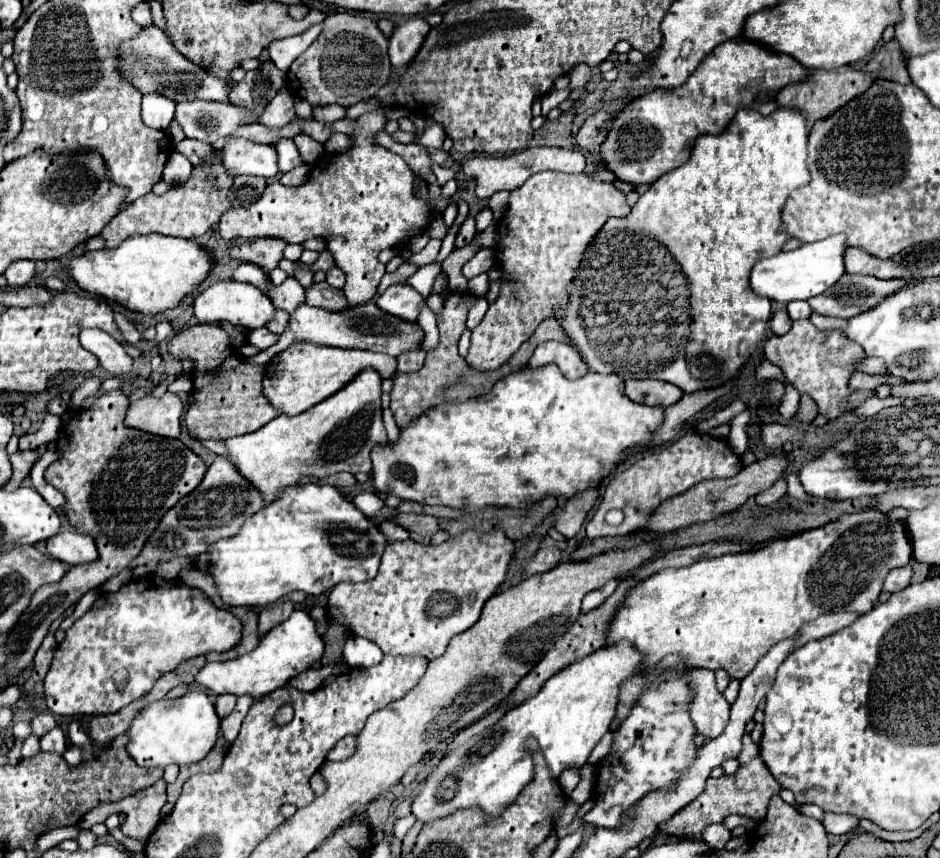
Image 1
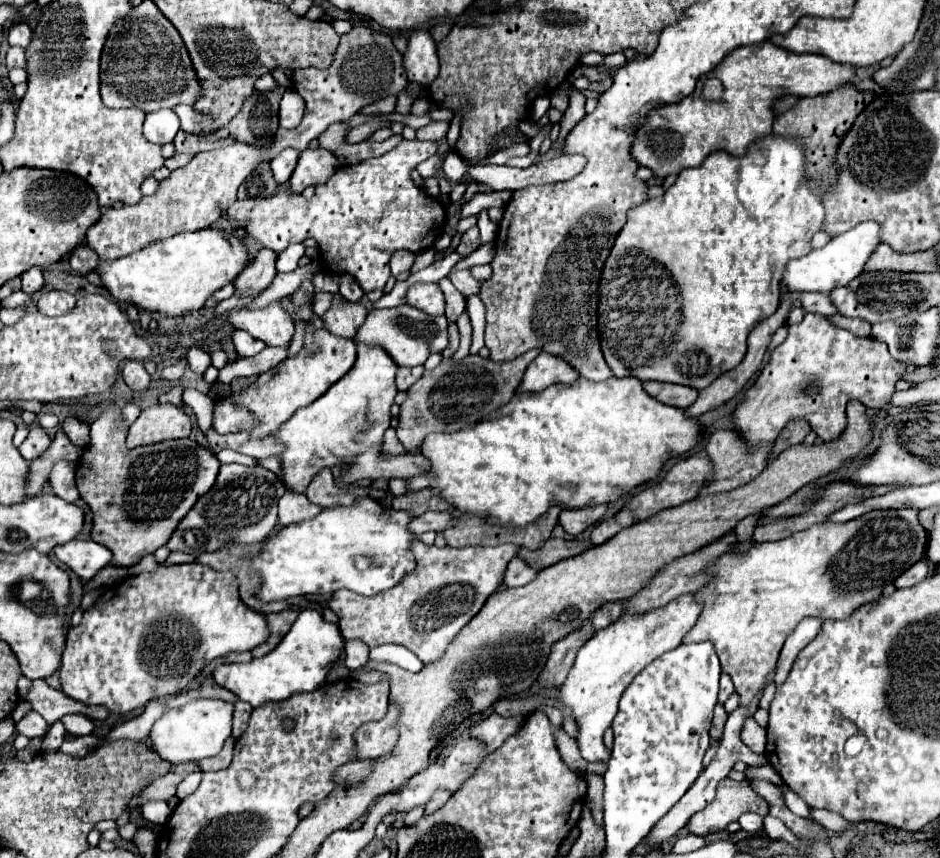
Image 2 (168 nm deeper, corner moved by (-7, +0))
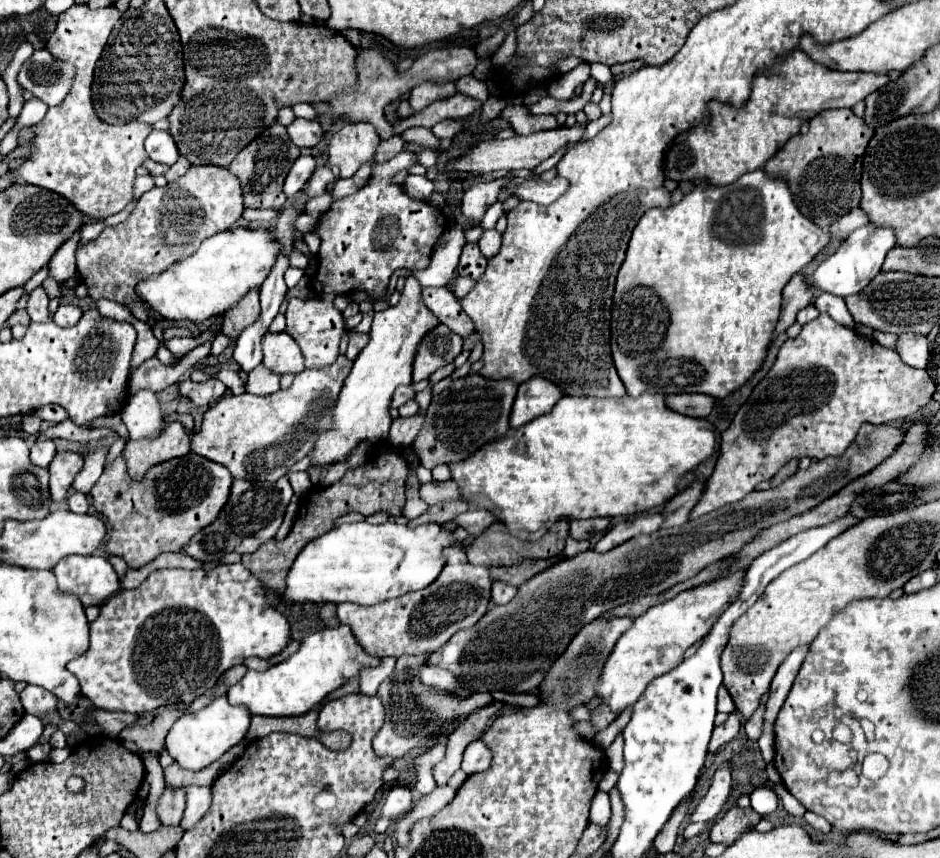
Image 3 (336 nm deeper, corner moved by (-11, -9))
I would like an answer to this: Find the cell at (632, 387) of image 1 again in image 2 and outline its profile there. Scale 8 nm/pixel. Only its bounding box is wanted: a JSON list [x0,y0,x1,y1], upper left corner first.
[642,381,698,409]

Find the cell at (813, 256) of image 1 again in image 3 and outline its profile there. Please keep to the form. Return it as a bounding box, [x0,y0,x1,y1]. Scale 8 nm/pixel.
[810,224,896,298]

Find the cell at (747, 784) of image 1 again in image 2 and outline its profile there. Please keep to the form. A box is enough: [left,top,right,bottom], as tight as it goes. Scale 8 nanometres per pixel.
[686,779,768,835]

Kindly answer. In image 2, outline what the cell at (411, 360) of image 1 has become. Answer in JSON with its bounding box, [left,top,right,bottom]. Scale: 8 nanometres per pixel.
[396,367,424,391]

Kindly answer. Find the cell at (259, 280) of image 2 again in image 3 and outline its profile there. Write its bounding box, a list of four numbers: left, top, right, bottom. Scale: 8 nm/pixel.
[222,290,260,340]

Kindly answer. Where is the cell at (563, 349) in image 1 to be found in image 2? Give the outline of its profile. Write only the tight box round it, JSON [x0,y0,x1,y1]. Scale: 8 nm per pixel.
[518,353,578,391]

